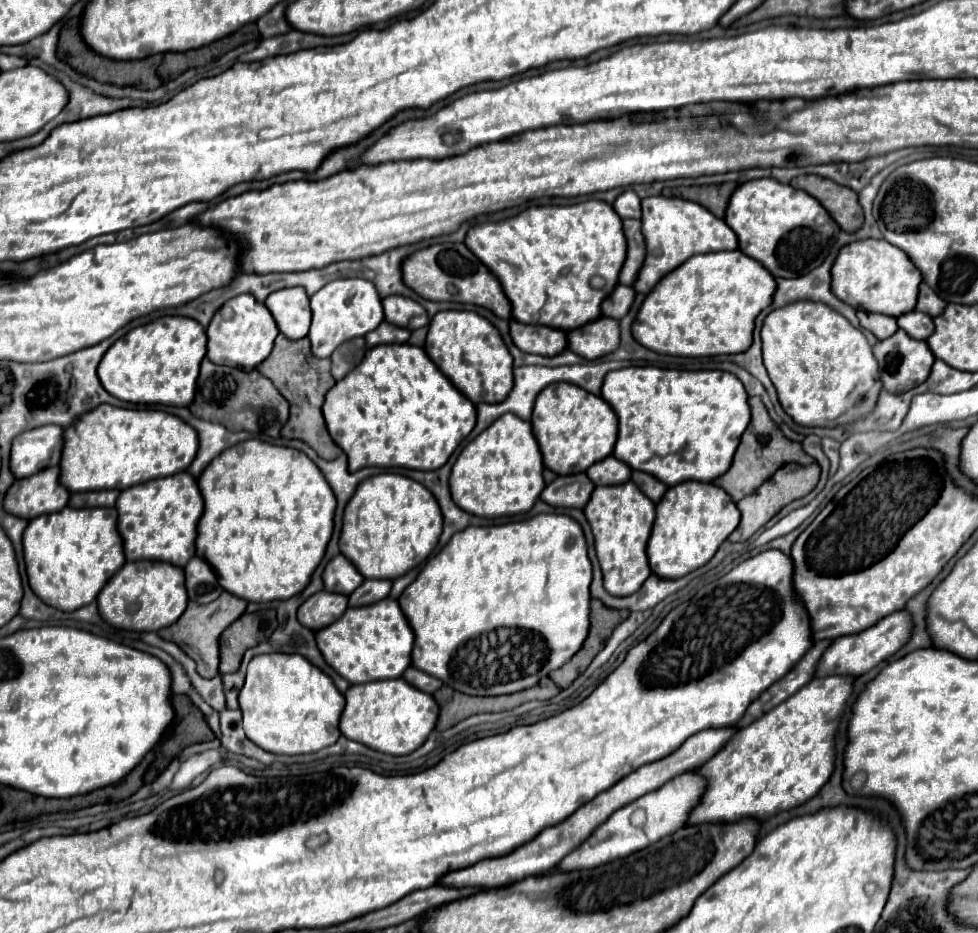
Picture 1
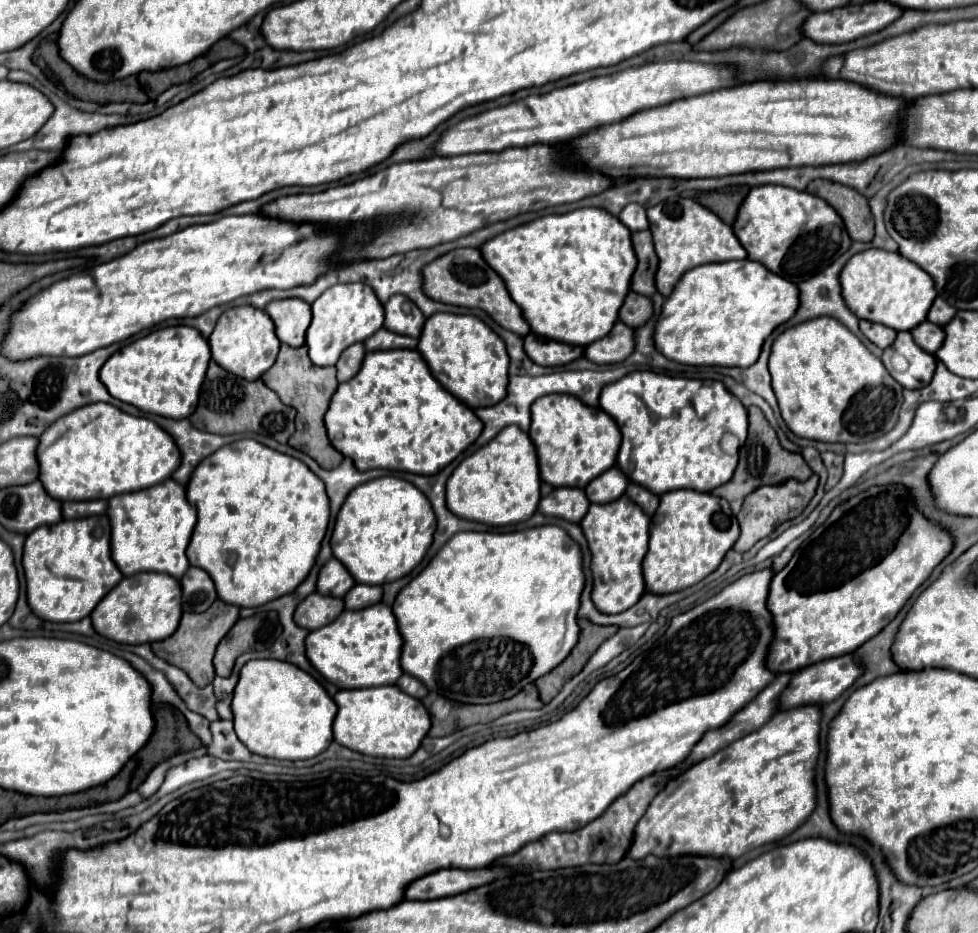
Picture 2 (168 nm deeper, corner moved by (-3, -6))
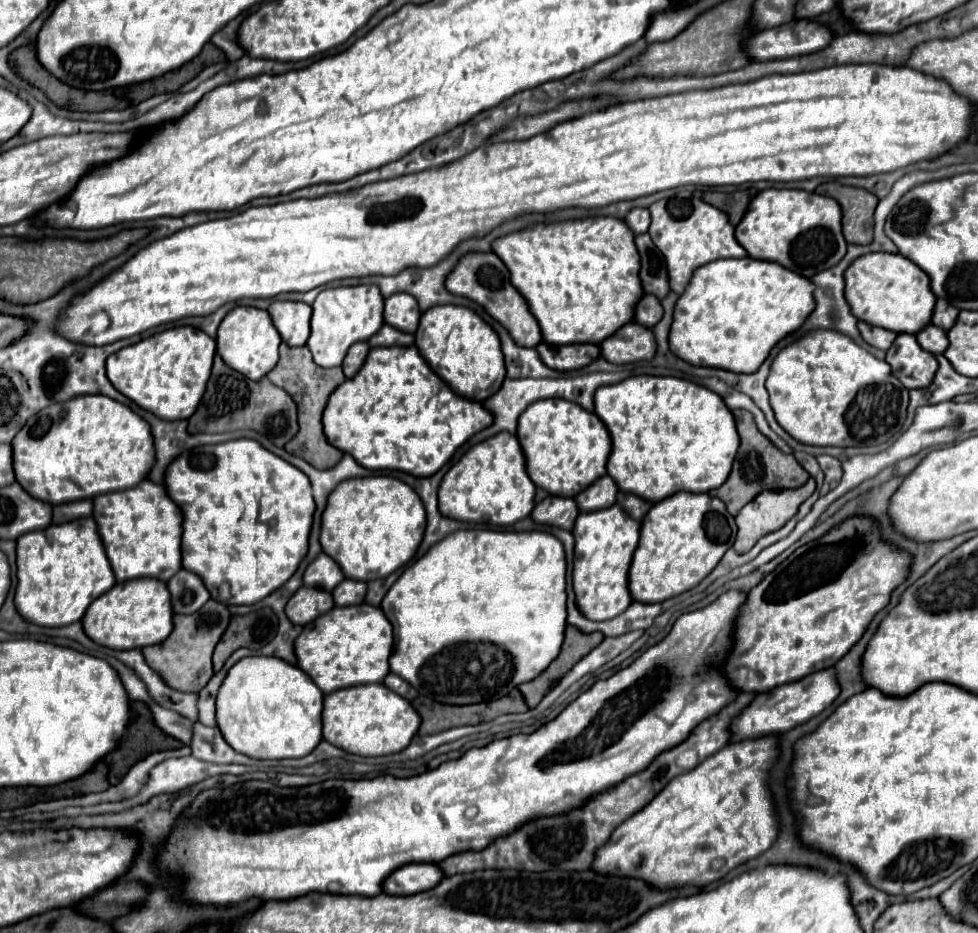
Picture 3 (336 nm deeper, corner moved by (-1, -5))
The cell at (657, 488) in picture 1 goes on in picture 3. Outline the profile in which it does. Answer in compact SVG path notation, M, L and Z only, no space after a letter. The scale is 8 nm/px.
M621 491L621 495L617 495L617 503L621 503L621 507L625 507L625 511L629 511L629 515L633 515L633 519L637 519L637 521L641 521L653 505L653 503L641 499L637 495L625 493L625 491Z

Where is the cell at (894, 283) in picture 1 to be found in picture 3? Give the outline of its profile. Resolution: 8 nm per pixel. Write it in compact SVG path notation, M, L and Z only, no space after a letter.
M867 253L857 257L845 271L845 299L857 319L895 333L917 335L931 321L935 295L929 277L913 261L899 253Z

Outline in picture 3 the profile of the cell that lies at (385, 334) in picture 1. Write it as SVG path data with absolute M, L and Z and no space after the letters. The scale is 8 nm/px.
M383 325L383 327L369 339L369 345L371 345L371 347L391 347L391 345L413 345L413 341L415 341L415 335L401 333L401 331L397 331L395 327Z

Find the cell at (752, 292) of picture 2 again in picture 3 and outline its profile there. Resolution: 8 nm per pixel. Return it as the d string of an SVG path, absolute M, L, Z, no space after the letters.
M751 257L717 259L695 269L691 281L677 299L669 331L669 347L677 357L691 365L719 367L733 373L753 373L765 361L771 347L781 337L795 331L809 311L813 311L813 287L809 287L805 277L793 275L777 263L755 261Z

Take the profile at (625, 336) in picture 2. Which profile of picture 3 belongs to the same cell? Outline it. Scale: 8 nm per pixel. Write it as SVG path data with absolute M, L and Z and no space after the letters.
M635 321L623 325L609 339L605 339L599 347L601 347L601 357L615 365L651 359L655 355L653 333Z

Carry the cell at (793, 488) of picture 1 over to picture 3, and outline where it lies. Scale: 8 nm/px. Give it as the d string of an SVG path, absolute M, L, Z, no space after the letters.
M809 479L803 487L797 487L797 489L781 489L781 491L761 491L753 501L749 501L735 517L735 523L737 523L737 537L735 537L735 543L733 543L733 549L737 553L745 553L749 551L763 535L775 531L775 529L781 529L799 509L799 505L815 491L815 479Z

